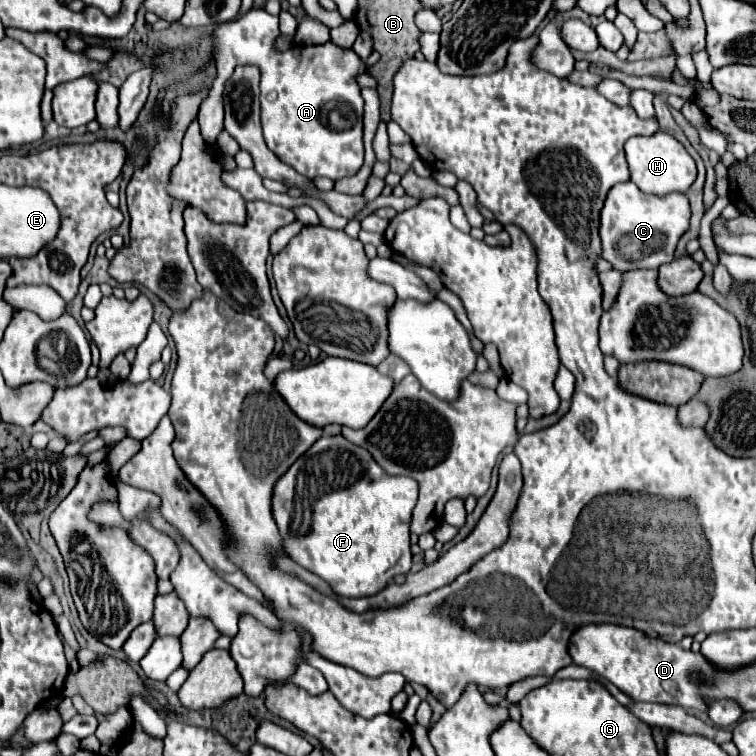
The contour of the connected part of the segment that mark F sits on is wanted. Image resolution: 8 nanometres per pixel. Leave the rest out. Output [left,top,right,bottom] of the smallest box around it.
[272,434,418,598]

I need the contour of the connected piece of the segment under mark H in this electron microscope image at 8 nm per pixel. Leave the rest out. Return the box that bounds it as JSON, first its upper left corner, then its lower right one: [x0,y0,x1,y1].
[626,132,696,196]

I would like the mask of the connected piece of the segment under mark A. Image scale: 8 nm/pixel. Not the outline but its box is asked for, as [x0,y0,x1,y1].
[198,8,364,180]

